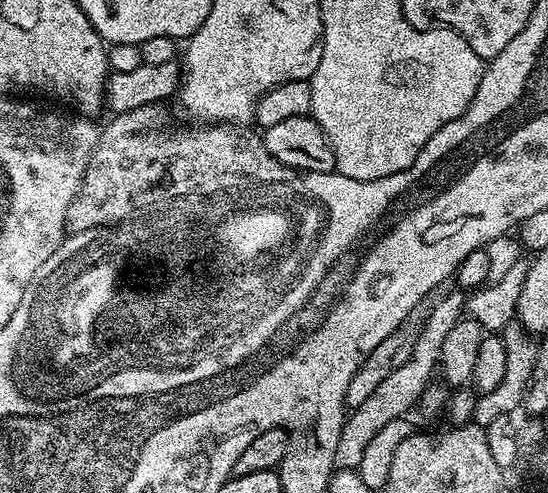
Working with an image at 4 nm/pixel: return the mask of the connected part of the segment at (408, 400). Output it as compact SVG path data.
M452 292L444 296L432 308L432 313L424 320L420 333L416 336L416 342L407 353L404 364L398 366L392 374L387 375L381 385L360 406L351 409L347 413L342 426L342 438L338 438L338 450L334 450L332 464L340 470L356 470L361 466L368 447L376 440L380 428L392 424L403 412L413 411L414 405L433 379L432 371L437 371L440 364L440 351L443 339L456 323L462 319L462 309L466 304L465 293Z

